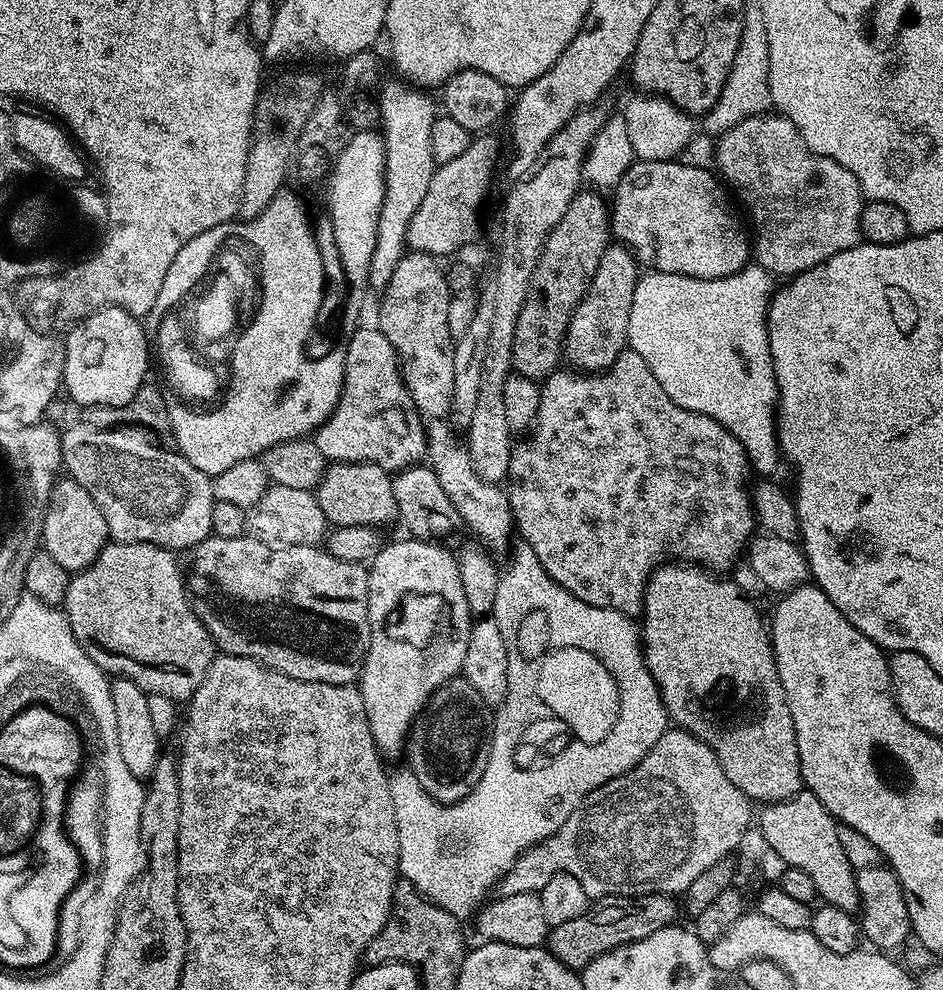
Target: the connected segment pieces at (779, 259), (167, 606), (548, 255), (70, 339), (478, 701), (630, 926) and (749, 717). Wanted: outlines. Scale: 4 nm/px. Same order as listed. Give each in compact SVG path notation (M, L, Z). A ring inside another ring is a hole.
M765 114L762 116L751 116L742 122L738 122L738 126L734 126L729 132L723 133L715 141L716 162L715 167L718 169L719 175L722 177L723 183L734 193L738 199L744 203L744 208L748 211L748 216L752 219L751 231L754 233L754 260L760 267L772 273L773 277L791 278L797 276L799 272L809 272L814 266L818 266L822 262L826 262L830 258L834 258L834 254L842 254L842 250L850 250L856 244L861 243L860 235L860 215L866 203L864 191L860 188L858 178L854 178L854 174L850 174L850 170L846 170L846 166L842 166L838 162L834 162L825 156L819 156L816 152L811 152L806 146L806 142L798 134L798 130L794 126L794 122L790 122L785 116L779 114Z
M109 542L104 545L104 549L100 551L98 558L94 558L94 562L90 566L86 566L69 579L62 611L68 617L70 630L74 634L74 638L78 638L78 646L82 646L82 650L86 650L86 654L90 654L90 658L94 658L94 662L98 662L100 669L107 672L109 677L134 682L149 694L162 694L166 698L177 702L188 702L191 701L193 694L198 690L198 686L202 686L202 678L206 678L206 670L210 670L213 660L218 655L218 649L212 643L212 635L206 630L204 621L199 620L195 612L192 611L190 597L186 591L185 573L182 571L181 565L180 568L176 565L176 560L172 556L175 556L173 549L163 548L157 544L143 544L142 542L117 544Z
M589 191L577 192L566 214L562 214L562 222L548 232L532 289L526 294L522 314L518 314L518 326L514 326L512 366L517 376L543 382L561 367L570 318L586 294L594 270L598 270L598 262L602 262L602 254L608 249L610 208L599 191Z
M103 308L90 314L87 320L75 325L67 333L64 341L65 372L63 391L68 391L68 396L76 404L85 404L89 410L97 408L117 408L126 406L134 394L149 379L148 356L150 360L150 336L144 333L144 328L139 319L130 315L121 308Z
M462 678L449 680L432 695L426 705L426 711L417 716L412 728L408 731L406 741L407 767L411 768L414 778L439 804L458 804L471 794L472 788L478 786L482 778L482 770L486 770L486 762L492 745L493 717L490 715L490 706Z
M652 892L649 896L606 896L589 903L586 914L551 929L546 947L554 954L554 958L558 958L558 962L562 962L567 968L582 970L590 962L594 962L594 958L618 946L650 938L654 930L675 925L676 912L678 916L677 901L657 892Z
M668 562L653 572L648 584L644 588L644 606L642 609L642 647L644 661L654 678L654 682L660 691L660 697L664 703L664 709L668 711L668 719L675 727L688 732L691 736L697 736L704 740L714 750L722 770L726 770L726 778L742 790L749 800L753 802L775 802L789 800L791 796L797 796L804 788L804 779L800 773L800 759L798 758L798 742L794 734L794 718L790 714L790 706L786 702L786 690L782 690L782 678L778 678L778 666L772 653L772 638L769 625L760 617L756 604L728 578L717 578L713 573L699 566L685 566L680 562Z

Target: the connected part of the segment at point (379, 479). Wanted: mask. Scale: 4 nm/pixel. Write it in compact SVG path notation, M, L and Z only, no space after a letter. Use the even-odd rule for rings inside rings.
M332 462L324 469L324 477L320 485L314 489L318 506L322 506L322 514L328 520L329 525L341 528L342 526L385 526L384 524L396 524L398 520L398 502L394 502L394 486L392 476L382 470L382 466L373 464L342 464Z

